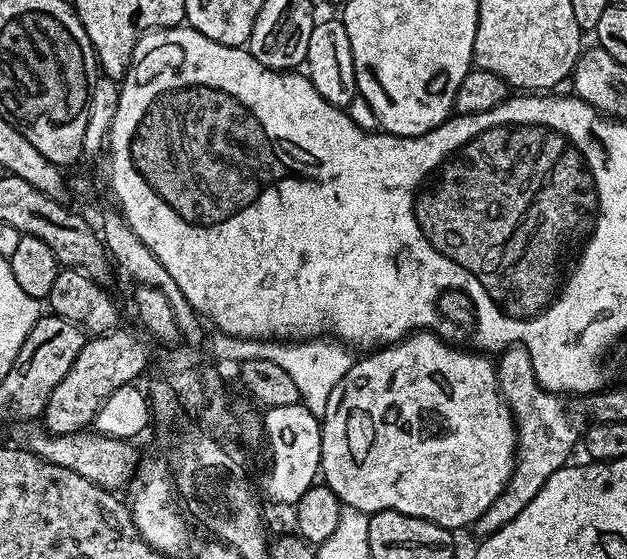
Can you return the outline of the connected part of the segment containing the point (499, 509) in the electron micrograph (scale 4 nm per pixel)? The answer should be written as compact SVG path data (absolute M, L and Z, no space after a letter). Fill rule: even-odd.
M518 342L499 353L494 364L500 396L508 403L512 420L516 424L516 463L512 465L512 478L504 492L477 518L474 531L477 537L493 536L506 522L510 522L546 486L550 474L565 467L573 459L572 451L578 448L577 421L570 415L563 395L547 392L534 374L530 354ZM564 400L565 404L564 404ZM572 456L572 457L571 457Z

